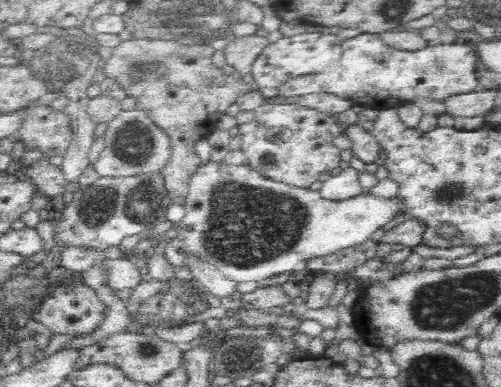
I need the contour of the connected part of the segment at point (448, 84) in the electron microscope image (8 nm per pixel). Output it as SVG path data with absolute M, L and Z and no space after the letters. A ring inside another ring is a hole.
M363 32L353 38L349 38L342 44L343 56L340 62L326 72L315 75L304 75L297 80L292 80L277 88L278 96L283 98L303 98L307 94L319 92L331 92L341 98L350 99L357 108L375 108L385 110L396 108L399 105L409 103L413 98L431 98L437 102L444 102L451 96L467 94L476 91L480 81L477 75L478 53L473 50L475 46L453 42L453 44L437 44L437 46L425 46L415 51L396 50L385 45L377 35Z

